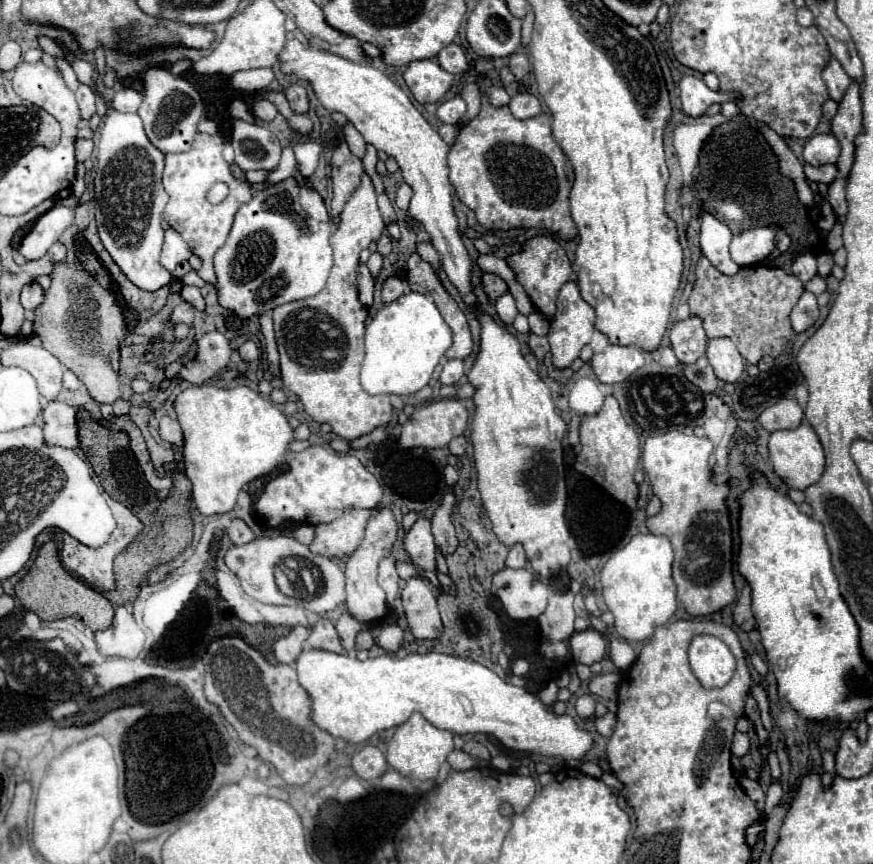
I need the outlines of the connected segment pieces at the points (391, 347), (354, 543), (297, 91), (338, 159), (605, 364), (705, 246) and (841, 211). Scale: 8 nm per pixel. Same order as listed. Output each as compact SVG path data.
M405 293L405 295L401 295L399 299L395 299L393 303L389 303L389 305L383 305L379 311L377 311L377 315L371 319L371 322L367 325L365 324L365 355L363 355L363 369L361 369L361 385L363 385L363 389L369 393L369 395L397 395L399 399L402 399L402 405L405 405L405 397L404 395L408 395L408 405L418 406L423 403L417 403L417 400L411 400L411 395L417 393L419 389L423 389L427 383L429 383L429 379L431 379L431 375L433 375L433 369L437 367L437 363L439 363L439 359L445 355L445 351L451 347L451 331L449 331L449 325L445 323L445 319L441 317L441 313L439 313L439 309L435 307L435 303L427 297L427 295L421 295L421 293Z
M349 509L345 511L345 515L331 523L315 525L315 539L309 545L309 549L317 555L337 559L351 555L363 539L369 515L371 511L365 509Z
M293 83L289 89L285 89L285 95L287 95L293 111L297 111L297 113L307 113L309 111L309 99L307 99L305 87L301 87L299 83Z
M345 141L337 143L331 159L331 183L333 183L331 213L335 217L343 211L343 205L351 197L351 193L361 185L363 173L365 169L361 159L349 151Z
M609 345L605 351L595 353L591 357L593 375L607 385L625 381L643 363L645 363L645 353L641 349L621 347L621 345Z
M701 215L701 253L723 273L723 275L737 275L739 265L729 257L729 243L733 233L713 215Z
M837 177L833 183L829 183L829 189L827 189L827 201L831 203L831 207L833 207L833 211L837 213L839 221L843 221L843 219L845 219L845 215L847 215L845 187L847 187L847 179Z

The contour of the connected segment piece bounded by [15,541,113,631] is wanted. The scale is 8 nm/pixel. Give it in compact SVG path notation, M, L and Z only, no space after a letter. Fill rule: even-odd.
M47 541L41 545L31 569L15 585L15 595L27 611L33 611L43 621L73 617L73 619L83 621L91 631L105 629L113 621L113 605L99 591L85 585L83 581L79 581L77 577L73 577L71 573L63 569L53 541Z

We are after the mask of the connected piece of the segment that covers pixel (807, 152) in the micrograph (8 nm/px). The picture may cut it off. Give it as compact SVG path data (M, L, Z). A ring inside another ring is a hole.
M813 135L805 143L803 159L813 167L835 163L837 157L839 157L839 143L833 135Z

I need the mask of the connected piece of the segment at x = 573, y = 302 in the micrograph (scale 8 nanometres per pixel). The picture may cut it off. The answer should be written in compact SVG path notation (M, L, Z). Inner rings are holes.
M577 283L563 285L559 291L559 299L557 299L557 313L555 313L551 327L549 327L549 333L547 333L555 369L565 369L579 357L581 347L591 341L591 335L595 331L593 321L595 321L595 311L593 311L593 307L589 307L589 303L585 303L581 299Z

